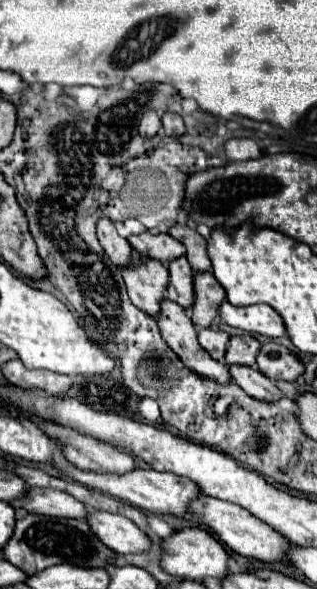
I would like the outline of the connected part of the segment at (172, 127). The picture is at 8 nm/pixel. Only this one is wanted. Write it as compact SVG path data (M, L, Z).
M165 112L161 120L163 120L163 130L167 136L181 136L185 132L185 124L183 124L183 118L179 114Z

